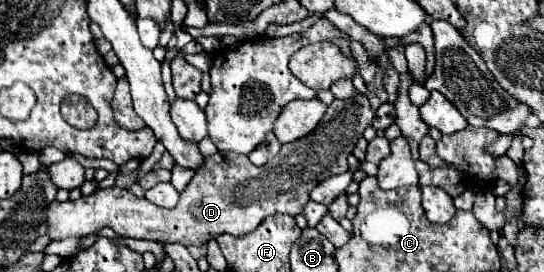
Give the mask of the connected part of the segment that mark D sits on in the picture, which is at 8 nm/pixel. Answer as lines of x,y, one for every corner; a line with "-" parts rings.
355,90
349,100
333,100
323,120
309,136
283,144
277,158
261,168
253,166
245,154
217,152
203,160
203,166
197,168
189,186
181,192
177,206
171,210
159,208
147,198
137,198
129,190
117,186
95,190
91,196
81,196
75,202
53,200
47,208
47,234
51,240
63,240
69,236
79,238
109,226
127,238
177,242
183,246
201,246
219,234
245,236
271,214
303,214
305,202
309,202
309,192
321,180
349,170
347,156
363,136
363,130
371,126
373,118
375,112
367,94

